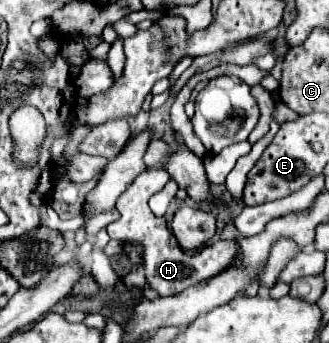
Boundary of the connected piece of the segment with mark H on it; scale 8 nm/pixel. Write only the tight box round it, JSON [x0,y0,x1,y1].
[106,168,238,296]

